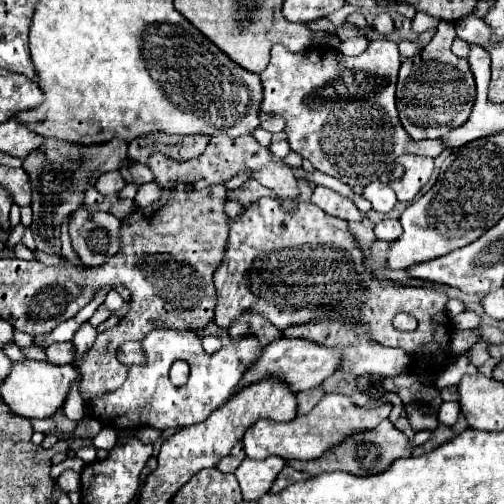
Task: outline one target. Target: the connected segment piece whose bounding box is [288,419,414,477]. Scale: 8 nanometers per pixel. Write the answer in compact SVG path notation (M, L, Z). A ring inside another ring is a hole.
M386 419L372 431L348 437L344 443L340 443L336 449L332 449L332 453L326 453L316 461L288 461L288 465L292 465L296 471L304 471L304 473L310 473L310 475L344 471L344 473L350 473L350 475L368 477L368 475L382 473L384 469L388 469L388 465L392 465L392 461L396 461L400 457L410 457L412 449L414 449L414 445L410 443L410 439Z

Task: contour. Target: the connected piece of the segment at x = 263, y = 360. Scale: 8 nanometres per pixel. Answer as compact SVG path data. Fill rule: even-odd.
M280 337L278 341L272 341L270 345L266 345L264 353L260 353L260 357L256 357L256 365L252 365L252 369L248 369L248 373L244 373L244 381L240 383L240 387L244 389L248 385L258 383L260 379L274 377L274 379L284 381L290 387L290 391L300 393L300 391L318 387L324 379L328 379L336 371L338 365L340 365L340 353L336 349L320 347L320 345L314 345L304 339L282 339Z

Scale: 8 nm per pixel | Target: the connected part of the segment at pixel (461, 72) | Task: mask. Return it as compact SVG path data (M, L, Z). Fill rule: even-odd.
M440 21L440 25L436 27L436 35L420 51L420 55L406 59L400 67L398 89L396 89L396 109L398 109L402 127L416 141L440 139L448 131L464 125L466 119L470 117L470 111L476 99L474 75L470 71L468 61L456 57L450 51L450 45L454 39L456 39L454 25Z

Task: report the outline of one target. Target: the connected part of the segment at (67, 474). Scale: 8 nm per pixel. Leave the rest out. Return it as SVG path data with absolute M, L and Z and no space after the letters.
M64 471L60 477L58 477L58 485L62 487L62 491L66 493L72 493L72 491L78 491L80 489L80 473L74 473L74 471Z

